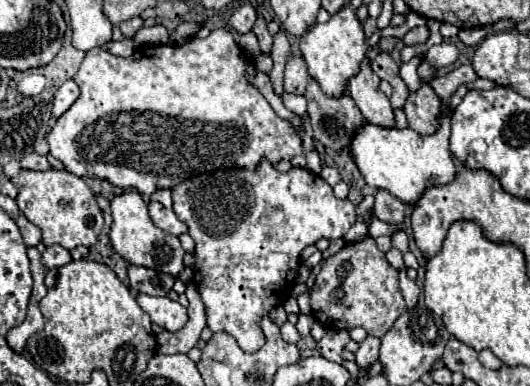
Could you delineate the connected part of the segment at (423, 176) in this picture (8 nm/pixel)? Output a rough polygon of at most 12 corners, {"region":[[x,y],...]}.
{"region":[[448,118],[426,138],[364,122],[348,152],[368,186],[414,204],[454,178]]}

